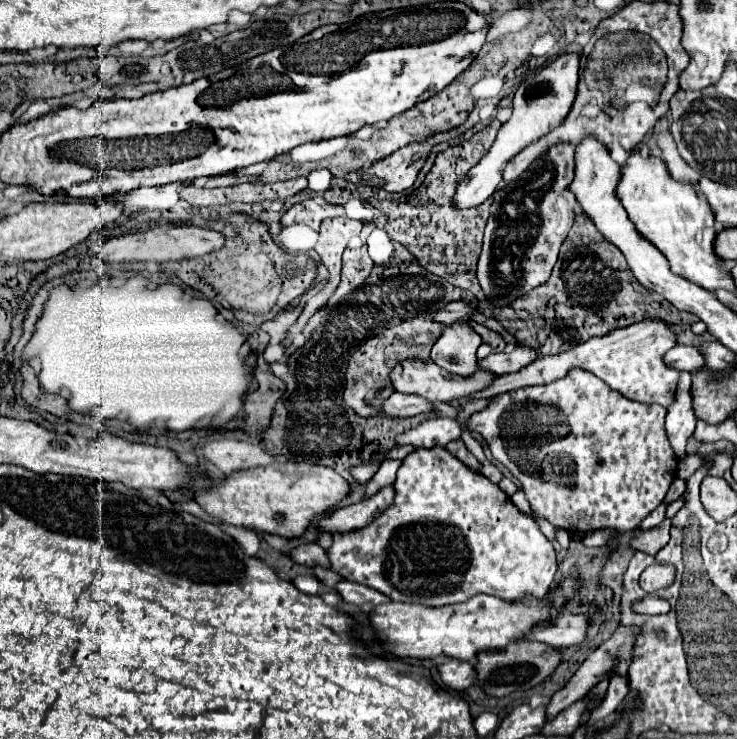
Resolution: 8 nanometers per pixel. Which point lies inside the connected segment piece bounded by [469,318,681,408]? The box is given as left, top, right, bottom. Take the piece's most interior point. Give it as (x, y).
(630, 359)

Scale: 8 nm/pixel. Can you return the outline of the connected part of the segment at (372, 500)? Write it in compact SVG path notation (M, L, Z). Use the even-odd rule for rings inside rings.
M385 486L377 494L363 498L359 504L345 506L335 510L331 516L325 516L317 526L325 532L345 532L345 530L355 530L365 524L369 524L373 518L377 518L385 508L393 504L395 488Z

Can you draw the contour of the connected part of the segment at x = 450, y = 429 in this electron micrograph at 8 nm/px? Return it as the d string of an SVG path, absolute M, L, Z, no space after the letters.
M433 418L397 436L397 444L413 444L417 448L445 446L451 440L459 440L461 430L463 426L459 426L457 418Z

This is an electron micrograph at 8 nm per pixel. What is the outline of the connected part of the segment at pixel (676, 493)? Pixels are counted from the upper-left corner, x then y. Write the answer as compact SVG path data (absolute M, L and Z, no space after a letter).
M681 478L673 480L673 484L671 484L671 488L669 488L667 496L665 496L667 504L669 504L669 502L673 502L673 500L677 500L677 498L685 492L685 488L687 488L687 482L685 482L685 480L681 480Z

